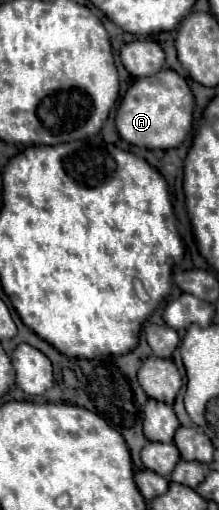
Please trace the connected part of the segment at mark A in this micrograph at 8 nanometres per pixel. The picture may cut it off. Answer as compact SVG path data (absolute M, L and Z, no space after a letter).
M162 69L154 77L136 79L134 85L126 91L116 113L116 129L130 145L166 151L178 147L186 139L192 129L192 113L194 95L188 83L176 71Z

